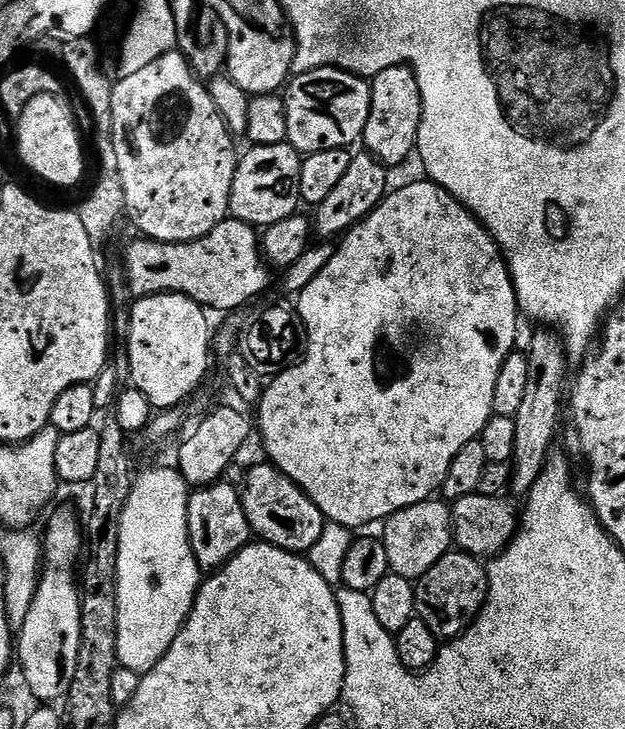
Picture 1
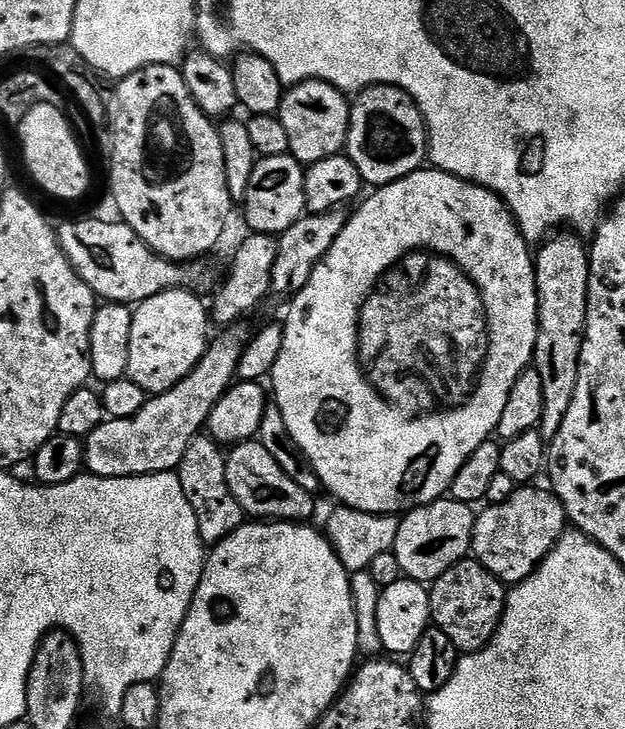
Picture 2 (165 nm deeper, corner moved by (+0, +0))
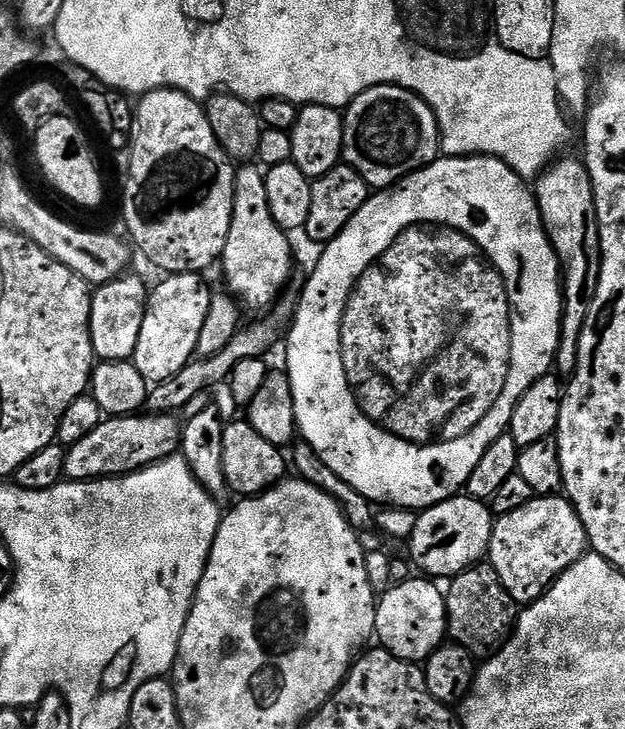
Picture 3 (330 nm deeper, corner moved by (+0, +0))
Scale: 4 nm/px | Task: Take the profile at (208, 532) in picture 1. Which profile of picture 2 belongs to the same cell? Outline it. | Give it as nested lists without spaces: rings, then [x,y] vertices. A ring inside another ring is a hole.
[[[201,434],[186,446],[180,467],[175,469],[176,477],[182,482],[182,490],[186,490],[186,502],[190,502],[194,518],[198,518],[198,534],[206,546],[222,542],[246,523],[246,514],[238,498],[234,498],[234,494],[230,494],[230,486],[226,486],[227,461],[222,445],[211,436]]]

